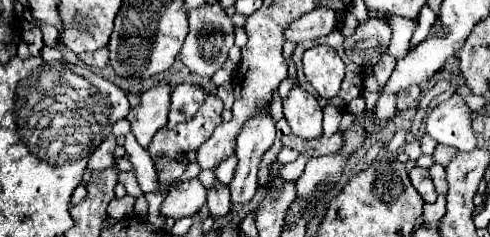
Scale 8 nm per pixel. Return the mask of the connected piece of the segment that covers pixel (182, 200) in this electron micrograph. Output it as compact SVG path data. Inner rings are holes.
M198 178L184 180L168 188L166 198L160 206L160 216L174 220L194 216L204 204L206 204L206 188L200 184L200 180Z

